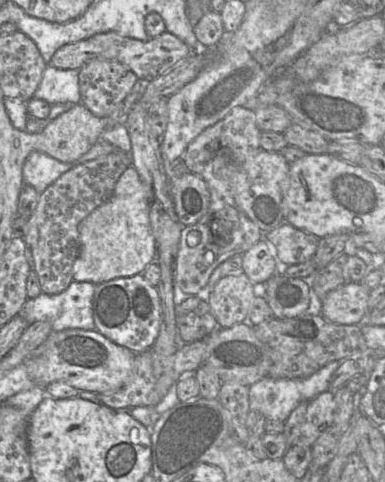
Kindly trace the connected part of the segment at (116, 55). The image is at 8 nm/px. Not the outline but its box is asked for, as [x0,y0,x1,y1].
[48,30,193,82]

